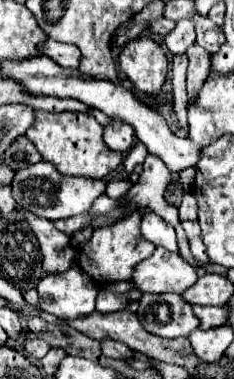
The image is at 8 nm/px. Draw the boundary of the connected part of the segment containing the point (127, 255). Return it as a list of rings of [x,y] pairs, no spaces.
[[[132,214],[130,218],[116,222],[112,226],[104,226],[104,228],[96,228],[92,232],[92,238],[80,248],[80,256],[78,264],[82,266],[82,270],[86,274],[90,274],[96,282],[116,282],[116,280],[130,280],[134,274],[134,268],[150,258],[154,254],[156,246],[148,240],[142,238],[140,234],[140,214]]]

